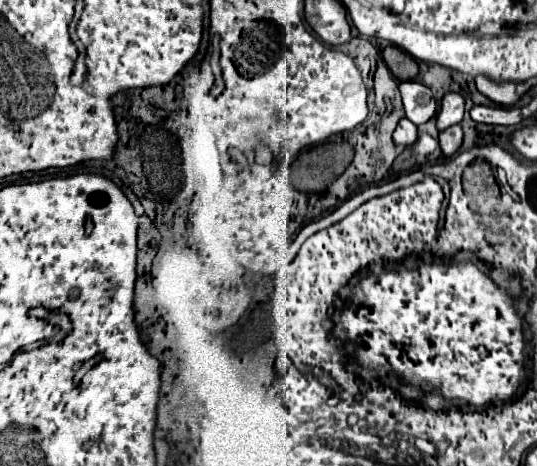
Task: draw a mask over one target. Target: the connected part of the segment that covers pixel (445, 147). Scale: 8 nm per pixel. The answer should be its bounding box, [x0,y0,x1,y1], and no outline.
[440,124,462,158]

